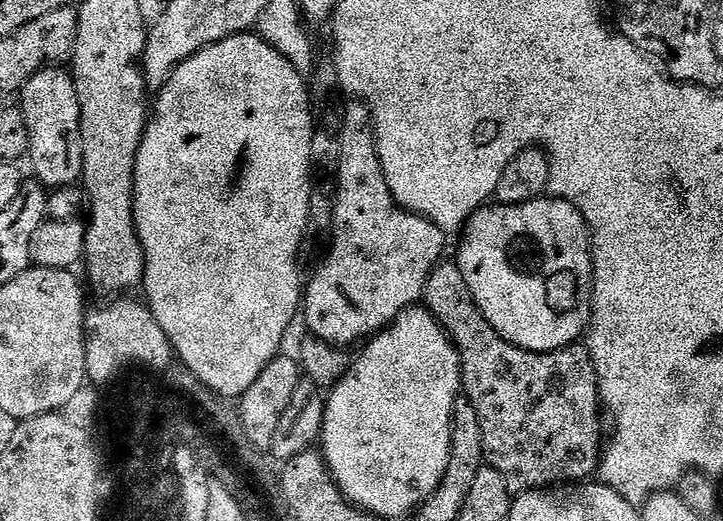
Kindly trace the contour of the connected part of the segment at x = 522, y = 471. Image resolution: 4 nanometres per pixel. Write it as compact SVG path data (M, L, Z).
M441 262L436 265L434 271L424 287L422 297L423 307L427 308L428 313L438 321L445 332L452 340L452 345L458 350L460 355L460 383L462 385L463 395L468 397L474 408L478 410L478 420L482 422L482 442L484 443L484 463L489 468L498 470L502 478L506 478L506 486L514 494L530 492L534 488L546 488L549 486L564 486L569 482L584 482L597 475L600 461L602 459L602 445L606 440L606 424L600 421L602 417L602 405L600 402L600 379L596 376L594 362L590 358L587 347L583 343L577 342L568 345L567 348L559 348L553 352L531 352L525 348L519 348L517 344L510 343L482 314L482 310L474 302L474 294L470 294L470 286L466 286L466 277L455 262Z

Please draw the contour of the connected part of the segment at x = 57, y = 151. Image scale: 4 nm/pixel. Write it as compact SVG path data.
M49 66L43 68L18 93L18 106L24 111L26 126L30 126L30 150L27 159L32 160L35 179L45 188L51 190L79 185L84 175L84 147L82 146L82 106L78 102L78 90L74 86L71 71L64 66Z

